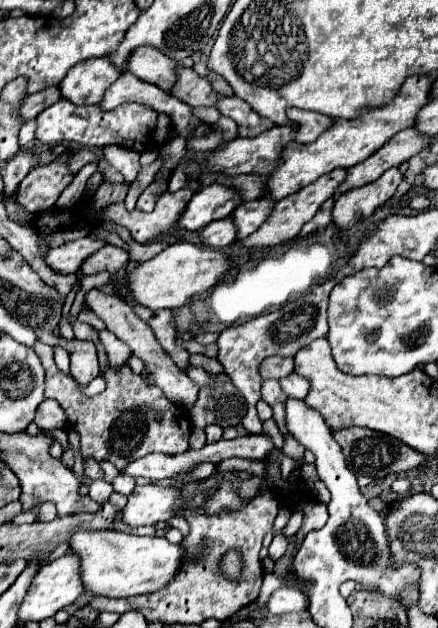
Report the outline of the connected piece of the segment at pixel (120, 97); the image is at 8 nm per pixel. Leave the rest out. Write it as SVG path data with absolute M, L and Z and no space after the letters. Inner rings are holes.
M125 72L119 80L115 80L105 90L103 100L99 102L99 108L101 110L113 110L113 108L117 108L119 104L125 104L125 102L143 104L143 106L153 108L155 112L169 114L171 122L173 122L173 128L179 134L183 134L185 140L199 138L199 136L205 136L205 134L213 132L213 128L207 126L207 124L201 124L195 132L189 132L187 124L193 118L191 108L185 106L185 102L181 102L179 98L175 98L171 94L165 94L161 88L157 88L153 84L147 84L147 82L141 82L131 72Z

